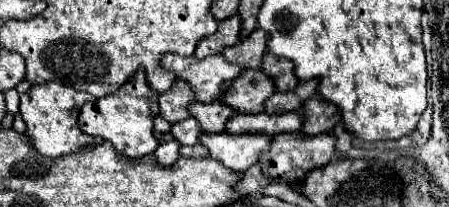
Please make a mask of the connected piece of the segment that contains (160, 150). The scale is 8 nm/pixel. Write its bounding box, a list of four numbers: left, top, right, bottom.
[154,134,180,164]

